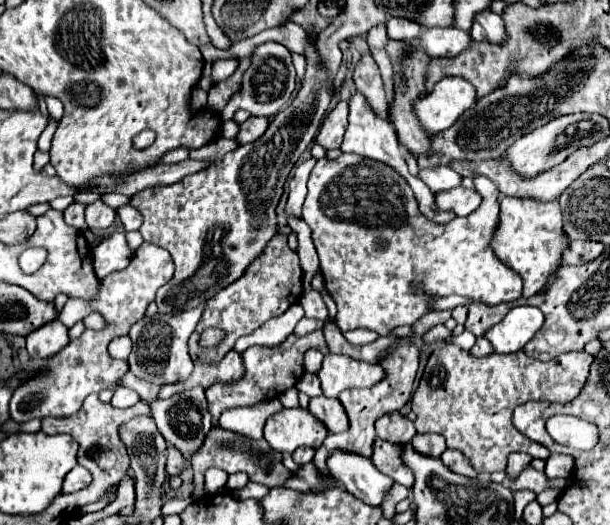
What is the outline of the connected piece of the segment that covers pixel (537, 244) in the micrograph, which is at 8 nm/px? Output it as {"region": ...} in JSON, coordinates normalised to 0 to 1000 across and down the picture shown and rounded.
{"region":[[[826,373],[820,381],[820,423],[803,461],[813,491],[849,518],[859,533],[859,568],[882,560],[905,522],[921,507],[921,484],[934,472],[934,453],[921,438],[921,404],[915,385],[879,385],[869,377]]]}

